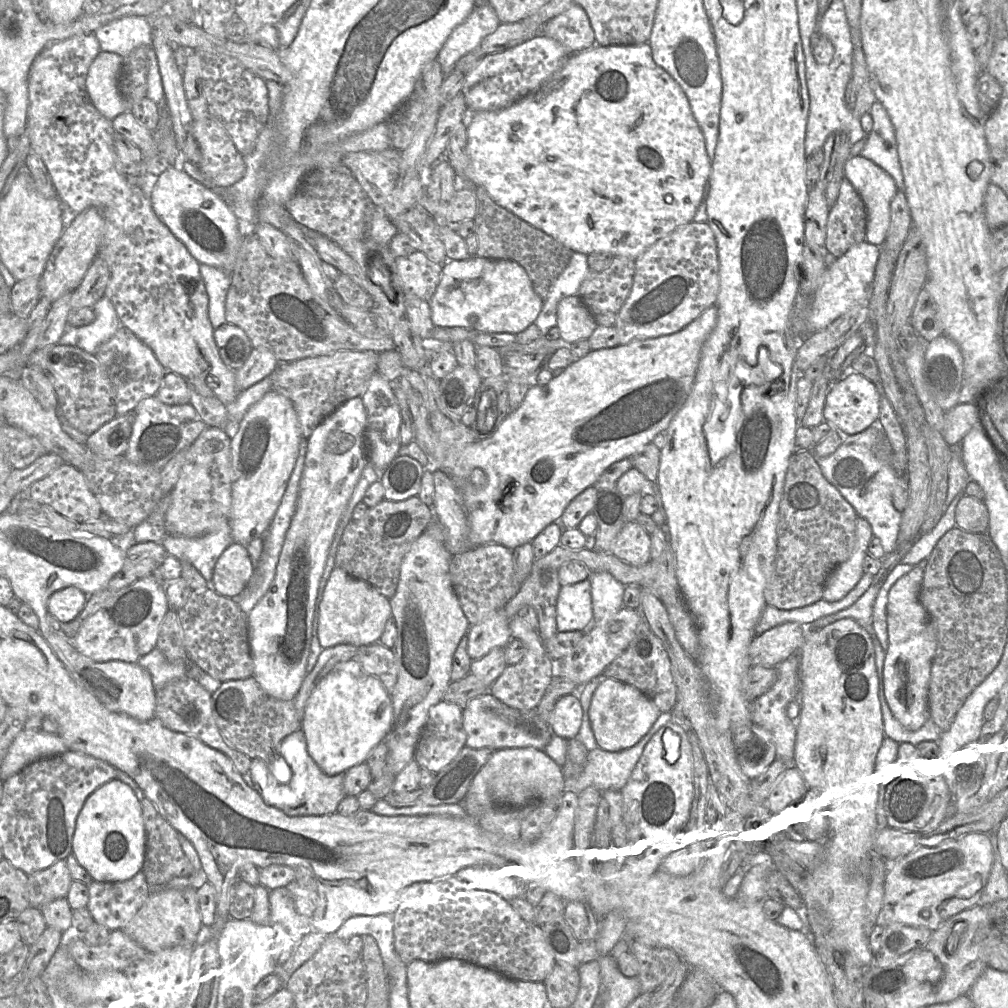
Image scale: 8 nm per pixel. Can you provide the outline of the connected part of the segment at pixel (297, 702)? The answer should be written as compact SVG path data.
M338 644L323 649L314 669L304 678L297 695L293 699L294 706L301 717L301 721L306 703L319 681L337 664L354 659L358 652L358 648L359 647L352 644Z

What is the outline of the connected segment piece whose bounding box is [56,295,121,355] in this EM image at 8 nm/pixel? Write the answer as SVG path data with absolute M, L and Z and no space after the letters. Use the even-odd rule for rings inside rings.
M106 295L92 309L94 321L81 327L67 327L56 345L75 346L96 355L99 347L113 336L121 322L113 303Z

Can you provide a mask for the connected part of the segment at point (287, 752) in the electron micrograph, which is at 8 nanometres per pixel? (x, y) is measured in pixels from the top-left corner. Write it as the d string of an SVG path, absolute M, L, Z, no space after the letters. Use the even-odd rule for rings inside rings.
M301 729L283 740L279 752L271 760L252 759L249 772L255 790L263 800L289 816L322 816L335 813L346 796L345 773L326 774L310 756L305 734ZM278 757L282 757L287 763L284 765L279 762Z

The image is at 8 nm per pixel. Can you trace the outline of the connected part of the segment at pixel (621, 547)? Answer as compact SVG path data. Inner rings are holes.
M627 522L617 535L611 553L625 563L642 566L651 560L651 538L637 522Z

